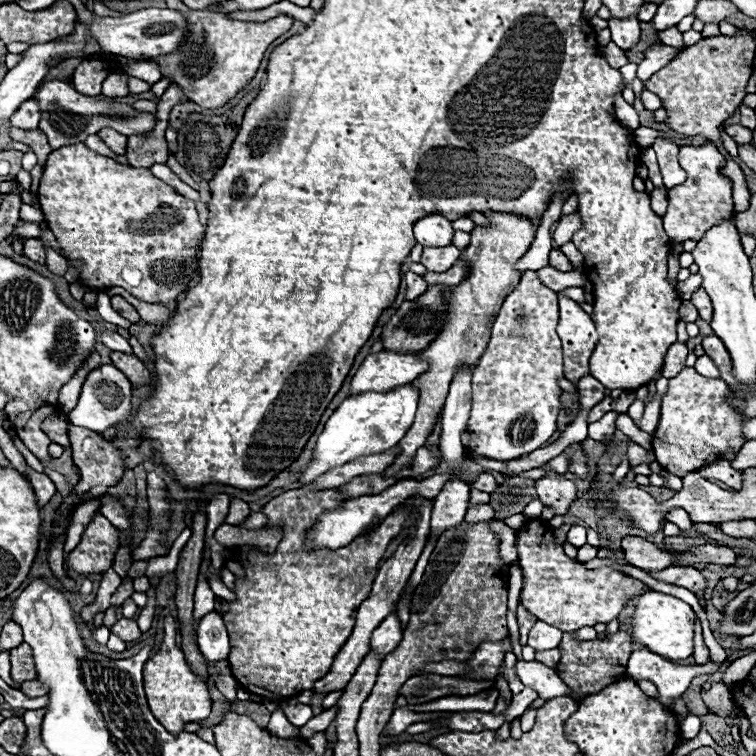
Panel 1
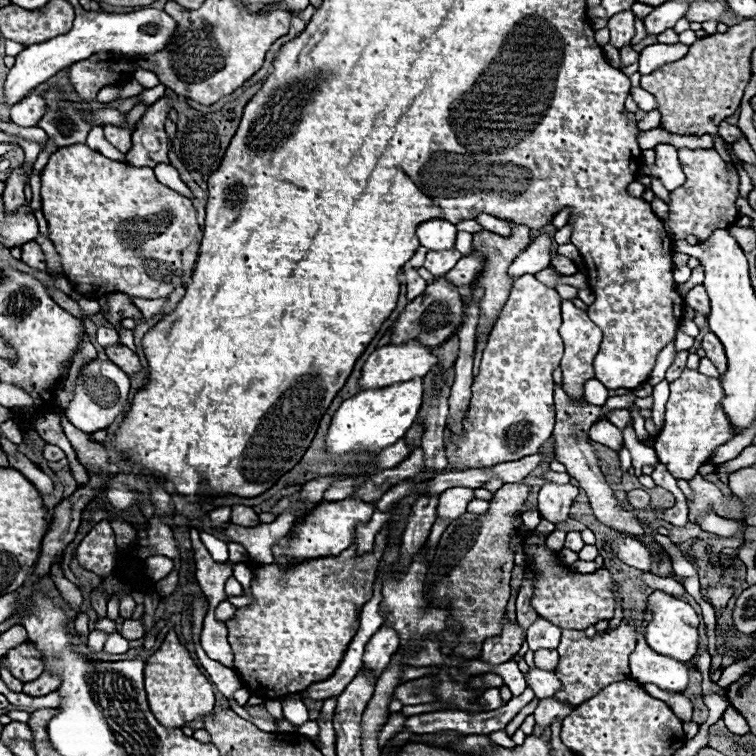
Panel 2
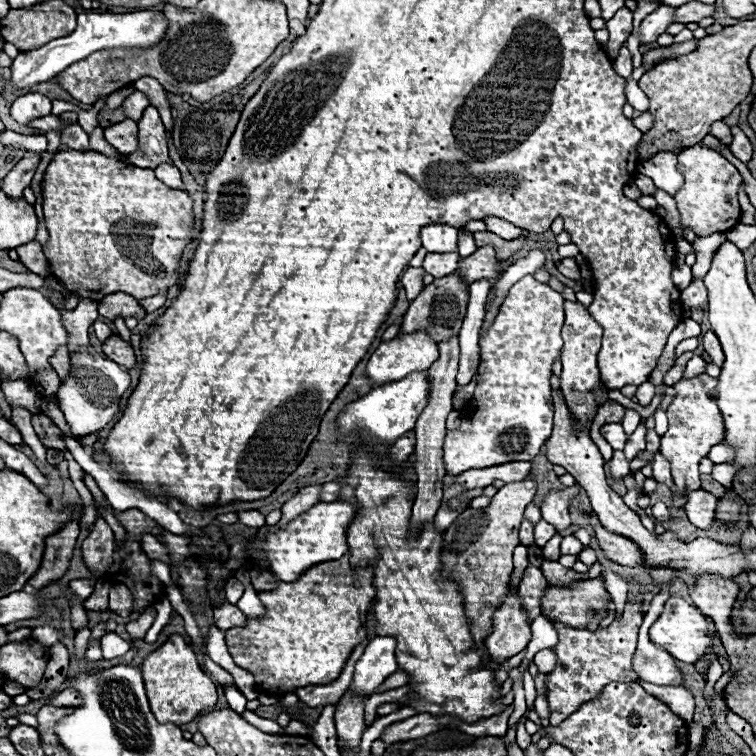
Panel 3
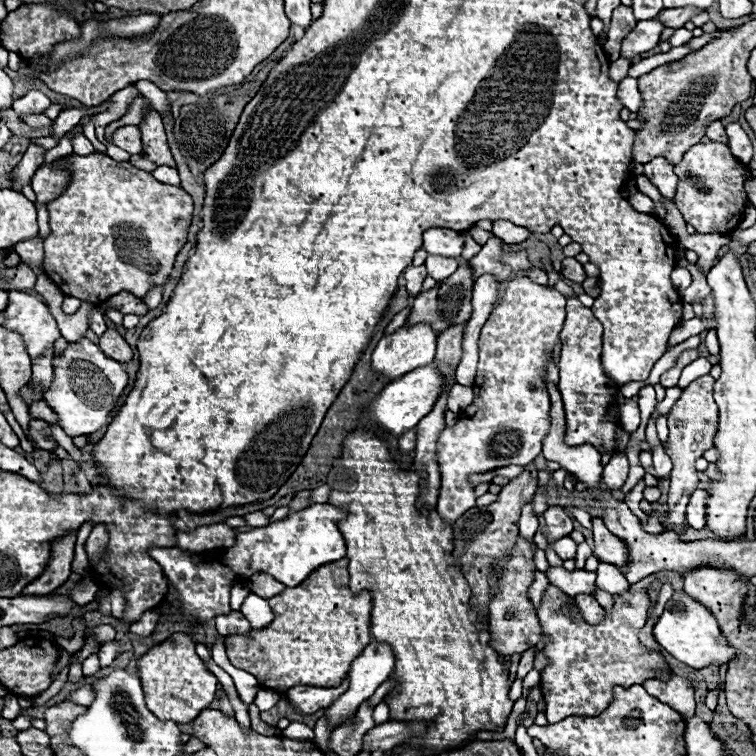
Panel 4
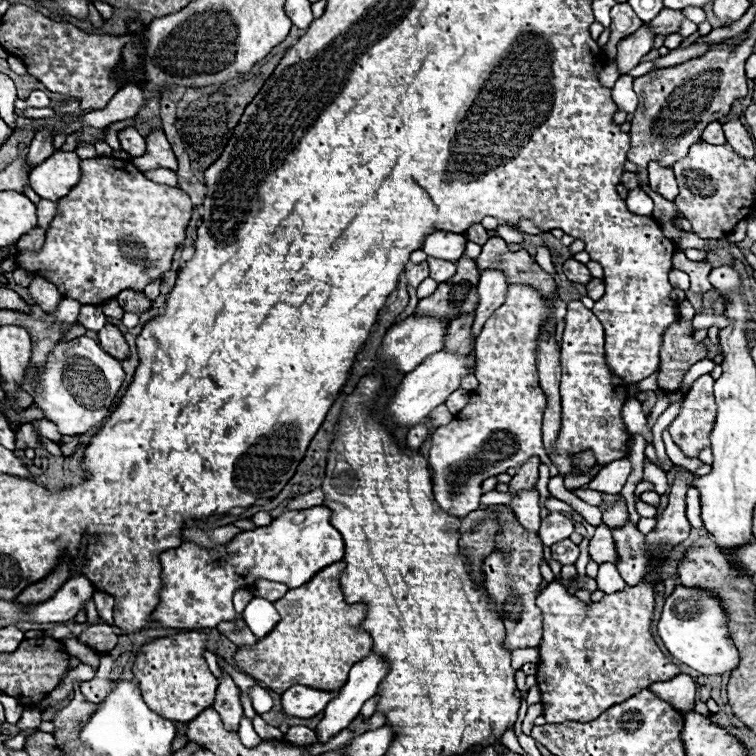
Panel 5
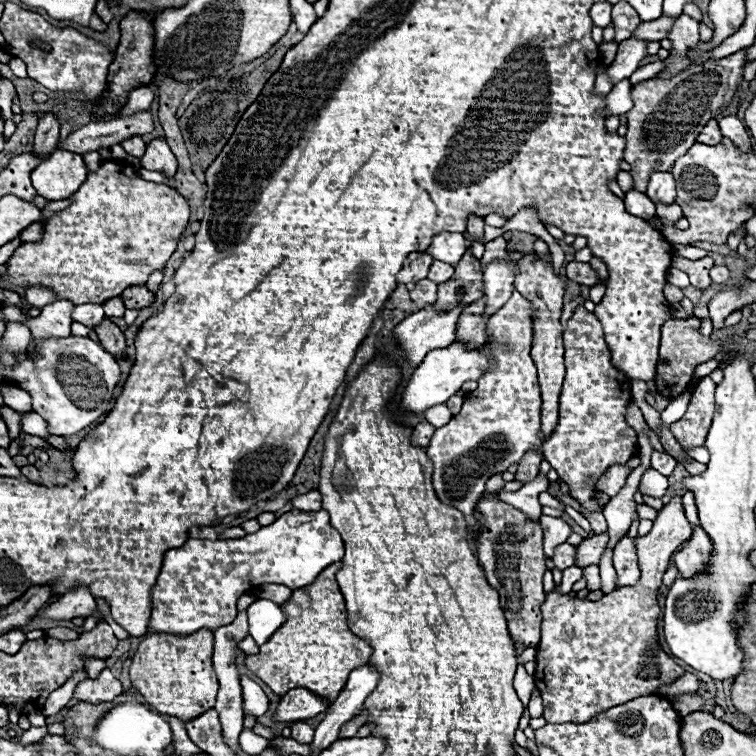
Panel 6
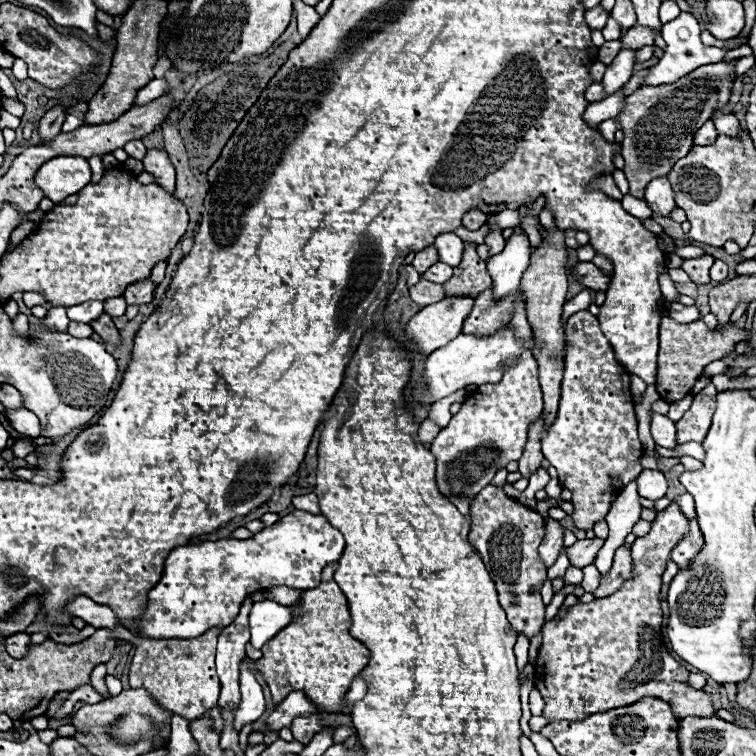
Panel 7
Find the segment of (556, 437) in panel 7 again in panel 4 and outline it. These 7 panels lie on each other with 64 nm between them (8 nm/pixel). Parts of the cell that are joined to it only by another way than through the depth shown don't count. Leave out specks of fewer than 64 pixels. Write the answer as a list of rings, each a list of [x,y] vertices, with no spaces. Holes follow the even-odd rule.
[[[568,298],[566,302],[566,322],[560,332],[562,352],[560,352],[560,382],[558,390],[566,408],[566,442],[580,444],[592,442],[600,452],[602,448],[616,452],[614,448],[614,430],[618,426],[616,420],[606,418],[606,410],[616,402],[612,396],[618,392],[616,384],[608,380],[602,370],[600,354],[602,354],[602,326],[594,318],[592,310],[582,306],[578,298]]]

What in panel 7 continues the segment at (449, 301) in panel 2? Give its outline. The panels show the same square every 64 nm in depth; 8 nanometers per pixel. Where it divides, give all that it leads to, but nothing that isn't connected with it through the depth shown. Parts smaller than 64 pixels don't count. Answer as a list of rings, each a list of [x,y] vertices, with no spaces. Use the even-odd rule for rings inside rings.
[[[468,242],[464,248],[462,262],[454,268],[456,274],[444,282],[444,298],[460,298],[460,296],[470,296],[476,298],[480,292],[488,290],[488,272],[486,272],[486,262],[478,258],[476,254],[476,244]]]

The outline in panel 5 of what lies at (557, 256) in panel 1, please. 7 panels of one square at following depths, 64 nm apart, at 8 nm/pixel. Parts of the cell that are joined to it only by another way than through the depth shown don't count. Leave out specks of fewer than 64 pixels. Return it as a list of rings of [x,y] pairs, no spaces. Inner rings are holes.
[[[574,258],[566,260],[562,270],[564,270],[564,274],[566,274],[566,278],[568,278],[568,280],[578,282],[578,284],[588,284],[588,280],[592,278],[592,276],[590,276],[590,272],[588,272],[588,268],[586,268],[584,264],[576,262]]]

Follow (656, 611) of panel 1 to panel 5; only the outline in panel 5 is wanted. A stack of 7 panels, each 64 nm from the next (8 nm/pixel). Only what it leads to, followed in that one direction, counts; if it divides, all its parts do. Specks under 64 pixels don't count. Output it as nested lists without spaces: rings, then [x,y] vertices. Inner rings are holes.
[[[676,586],[672,596],[666,598],[656,628],[668,652],[686,666],[698,670],[700,674],[732,672],[738,664],[738,650],[734,648],[726,630],[726,614],[722,612],[720,602],[704,592]]]

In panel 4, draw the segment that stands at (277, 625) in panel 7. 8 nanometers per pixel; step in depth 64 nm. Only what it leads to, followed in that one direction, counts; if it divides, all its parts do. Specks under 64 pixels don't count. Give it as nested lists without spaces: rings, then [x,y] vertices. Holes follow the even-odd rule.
[[[250,593],[244,598],[244,602],[240,606],[240,612],[250,620],[250,624],[254,628],[268,626],[268,622],[272,622],[272,618],[274,618],[272,608],[266,606],[266,600],[260,598],[260,596],[256,596],[254,593]]]

